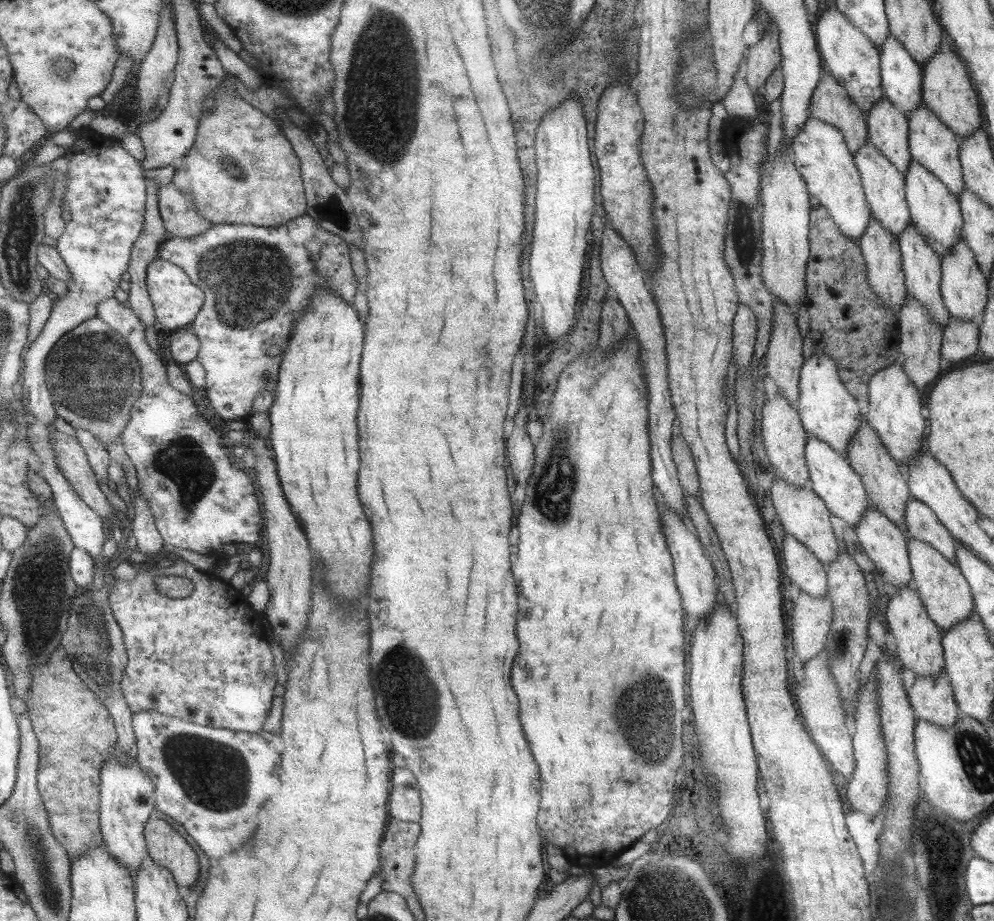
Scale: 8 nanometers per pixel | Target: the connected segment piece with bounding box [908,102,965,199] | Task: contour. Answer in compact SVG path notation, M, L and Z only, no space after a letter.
M923 102L919 105L918 109L910 112L908 124L910 127L909 151L913 160L916 160L918 164L922 164L934 176L938 176L938 180L942 180L946 184L946 188L959 199L965 188L965 180L963 179L959 159L960 138L946 124L940 121Z

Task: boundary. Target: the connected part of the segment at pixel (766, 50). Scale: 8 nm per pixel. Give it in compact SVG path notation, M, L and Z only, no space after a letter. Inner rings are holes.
M769 22L762 40L749 48L745 79L753 95L762 91L766 78L781 64L779 33L775 25Z

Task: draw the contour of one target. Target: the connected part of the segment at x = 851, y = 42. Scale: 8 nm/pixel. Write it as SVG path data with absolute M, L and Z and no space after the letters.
M836 7L819 11L813 20L823 68L846 88L848 96L864 112L867 119L868 111L885 96L882 88L880 51L858 28L855 28L848 16Z

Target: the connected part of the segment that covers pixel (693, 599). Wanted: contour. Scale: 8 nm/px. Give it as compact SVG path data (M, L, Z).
M658 492L657 499L659 499L658 508L661 510L662 533L666 537L665 542L668 543L667 547L673 558L675 581L682 598L683 609L686 616L702 620L702 616L708 616L714 610L716 600L720 598L715 568L697 534L690 532L690 528L669 510L668 504L660 499Z

